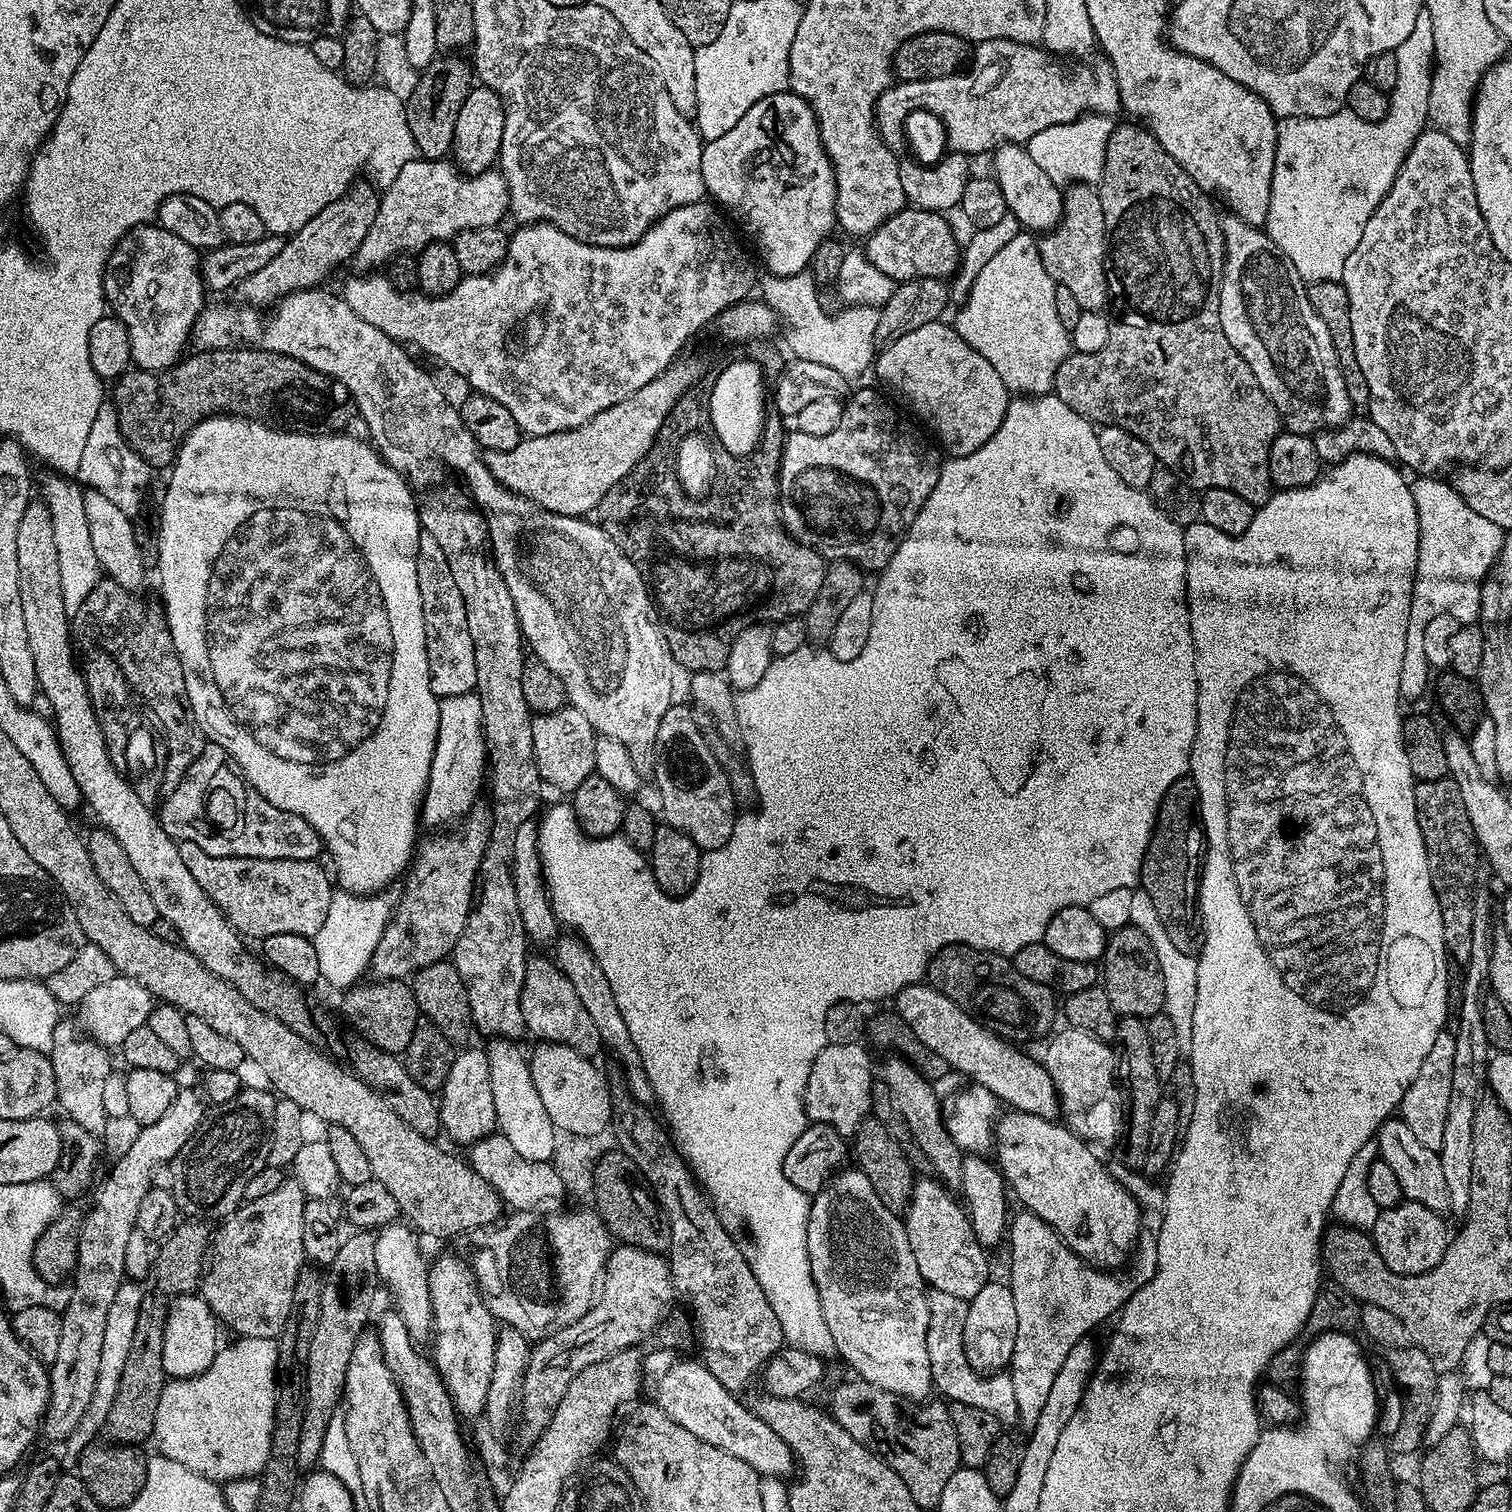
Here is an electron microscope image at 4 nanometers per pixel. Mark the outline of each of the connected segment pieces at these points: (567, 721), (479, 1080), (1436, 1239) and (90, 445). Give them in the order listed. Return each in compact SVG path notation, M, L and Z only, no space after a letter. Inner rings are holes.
M571 706L559 708L556 712L537 715L532 722L534 730L534 762L538 766L538 774L545 785L564 794L571 794L575 788L582 786L586 778L596 772L594 762L594 746L597 733L586 722L586 714Z
M465 1047L457 1051L454 1062L450 1066L450 1074L446 1074L444 1087L438 1093L438 1103L440 1105L440 1127L456 1144L471 1146L484 1136L491 1136L497 1131L496 1115L494 1114L494 1089L490 1084L490 1062L488 1053L483 1047Z
M1404 1200L1398 1206L1383 1209L1378 1222L1370 1230L1372 1245L1391 1272L1400 1276L1420 1276L1429 1272L1444 1259L1450 1243L1450 1231L1444 1225L1445 1217L1413 1200Z
M111 403L103 404L90 426L78 480L85 489L102 494L110 502L114 502L114 506L118 506L118 510L122 510L127 516L135 517L145 503L150 481L148 463L128 445L128 439L118 426L118 414Z

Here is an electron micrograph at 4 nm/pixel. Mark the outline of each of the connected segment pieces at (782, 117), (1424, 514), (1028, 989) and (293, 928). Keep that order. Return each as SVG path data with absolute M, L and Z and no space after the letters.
M791 90L775 92L754 102L754 106L742 114L742 119L722 134L722 138L704 144L702 182L707 195L713 196L711 199L719 207L729 208L733 221L740 220L745 234L756 236L760 256L771 275L793 276L805 271L811 265L814 250L824 243L831 233L828 231L837 227L836 171L832 169L828 152L820 140L814 110Z
M1424 474L1421 475L1419 478L1413 479L1411 481L1412 485L1412 493L1414 494L1414 506L1416 507L1416 510L1418 512L1418 562L1416 563L1416 581L1414 582L1414 590L1412 591L1412 601L1410 602L1410 622L1406 626L1406 650L1402 657L1402 674L1398 674L1398 686L1400 687L1400 695L1403 697L1405 701L1408 700L1416 700L1419 698L1420 695L1423 694L1424 691L1429 691L1430 688L1430 676L1428 680L1428 675L1430 675L1430 669L1428 666L1428 663L1426 662L1426 646L1422 642L1422 637L1426 634L1426 625L1430 623L1430 618L1438 618L1438 614L1450 614L1454 617L1457 622L1460 624L1475 624L1480 619L1480 588L1484 585L1484 579L1487 578L1488 573L1492 571L1493 566L1496 565L1496 559L1500 557L1500 551L1502 550L1502 546L1504 545L1504 537L1506 535L1505 529L1499 528L1498 526L1494 526L1494 522L1489 522L1487 518L1482 518L1482 514L1474 514L1474 510L1470 510L1470 506L1466 506L1466 502L1462 502L1462 498L1459 496L1458 493L1456 493L1455 488L1452 487L1451 483L1447 479L1445 480L1436 480L1440 478L1433 478L1431 475Z
M965 944L946 946L932 955L926 980L933 988L946 994L946 998L950 998L950 1002L957 1004L962 1011L979 1017L996 1035L1004 1037L1009 1042L1032 1040L1035 1036L1047 1037L1053 1031L1052 1023L1055 1022L1056 1016L1058 1020L1057 993L1051 988L1043 988L1038 982L1030 982L1030 978L1022 978L1022 974L1018 974L1009 957L998 956L994 952L980 952L977 948L971 948Z
M185 840L179 841L178 854L182 854L182 863L190 870L194 882L198 882L202 890L206 890L208 897L224 911L233 928L245 937L263 938L274 934L298 934L311 938L318 934L318 930L322 930L322 922L326 922L326 914L330 910L334 891L334 880L329 869L327 872L320 865L319 859L267 860L266 858L215 856L206 854L202 846L194 846L194 842Z

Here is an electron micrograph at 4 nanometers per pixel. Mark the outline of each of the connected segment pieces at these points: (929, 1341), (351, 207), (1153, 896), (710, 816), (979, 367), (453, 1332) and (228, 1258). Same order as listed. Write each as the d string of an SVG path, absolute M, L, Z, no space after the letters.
M932 1290L928 1292L928 1309L930 1322L926 1330L926 1354L930 1354L930 1374L935 1391L941 1392L945 1396L941 1397L952 1404L978 1406L978 1410L987 1410L1000 1420L1001 1425L1015 1425L1018 1420L1018 1401L1014 1399L1014 1382L1007 1371L981 1374L972 1369L966 1358L964 1331L968 1301L954 1298L954 1294Z
M371 183L368 184L353 184L348 193L338 198L338 202L330 202L326 210L318 210L318 214L312 216L306 226L287 237L282 254L277 254L264 269L258 270L258 274L250 274L248 280L238 285L238 293L244 299L241 301L252 306L271 305L283 300L290 292L323 285L323 280L339 264L347 260L349 263L355 257L358 246L362 246L362 238L370 234L370 226L374 226L374 218L378 214L380 196L377 189Z
M1188 776L1178 778L1162 798L1156 811L1152 841L1140 867L1139 887L1148 895L1151 911L1158 914L1170 942L1182 954L1199 957L1204 949L1204 925L1200 922L1200 877L1206 855L1204 825L1200 822L1198 786Z
M673 706L666 710L662 718L662 726L658 726L656 735L656 763L654 765L654 777L656 776L656 788L660 791L660 804L664 807L663 823L671 828L682 830L704 852L713 852L722 846L730 838L730 834L736 825L738 805L736 796L730 790L730 782L722 770L722 766L716 761L716 753L702 738L698 726L692 717L693 709Z
M943 319L926 322L922 326L910 330L910 334L902 334L902 338L898 338L898 342L879 349L874 360L874 372L876 368L877 378L882 383L889 384L912 407L913 414L911 413L911 415L929 433L932 431L940 439L939 447L945 453L948 451L949 457L965 456L974 454L974 450L978 450L984 445L992 437L994 430L998 430L998 426L1002 426L1002 418L1008 409L1010 393L1002 382L1002 378L998 378L994 366L990 366L990 362L986 362L986 358L982 358L982 354L978 354L978 350L974 350L966 343L956 333L956 329L951 323L944 323Z
M440 1256L436 1261L433 1259L428 1270L428 1285L432 1299L434 1344L436 1340L436 1371L452 1396L457 1416L465 1421L475 1416L483 1417L490 1378L494 1374L498 1321L480 1297L480 1288L472 1277L467 1259L459 1260L456 1256Z
M285 1178L276 1193L254 1198L240 1205L215 1229L210 1240L210 1255L206 1260L206 1271L200 1281L199 1295L210 1306L210 1310L221 1325L236 1331L237 1337L279 1337L288 1325L294 1306L294 1288L301 1272L306 1268L304 1243L302 1242L302 1210L305 1194L295 1178Z

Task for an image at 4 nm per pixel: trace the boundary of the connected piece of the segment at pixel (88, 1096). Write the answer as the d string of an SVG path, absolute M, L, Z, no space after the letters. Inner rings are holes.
M62 1018L54 1026L52 1035L52 1065L54 1066L54 1082L56 1083L56 1104L65 1113L67 1119L78 1122L82 1130L100 1134L110 1119L102 1102L106 1078L113 1075L112 1060L109 1049L93 1040L82 1031L75 1019Z

